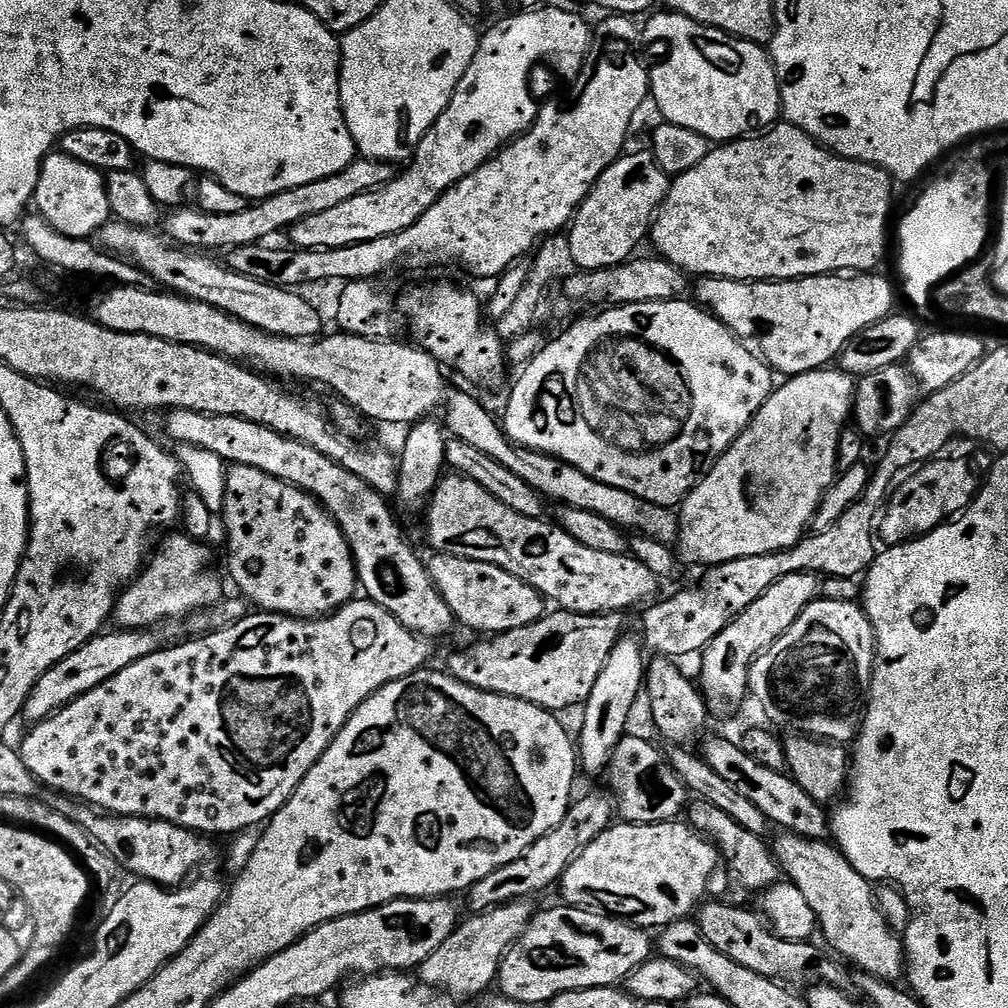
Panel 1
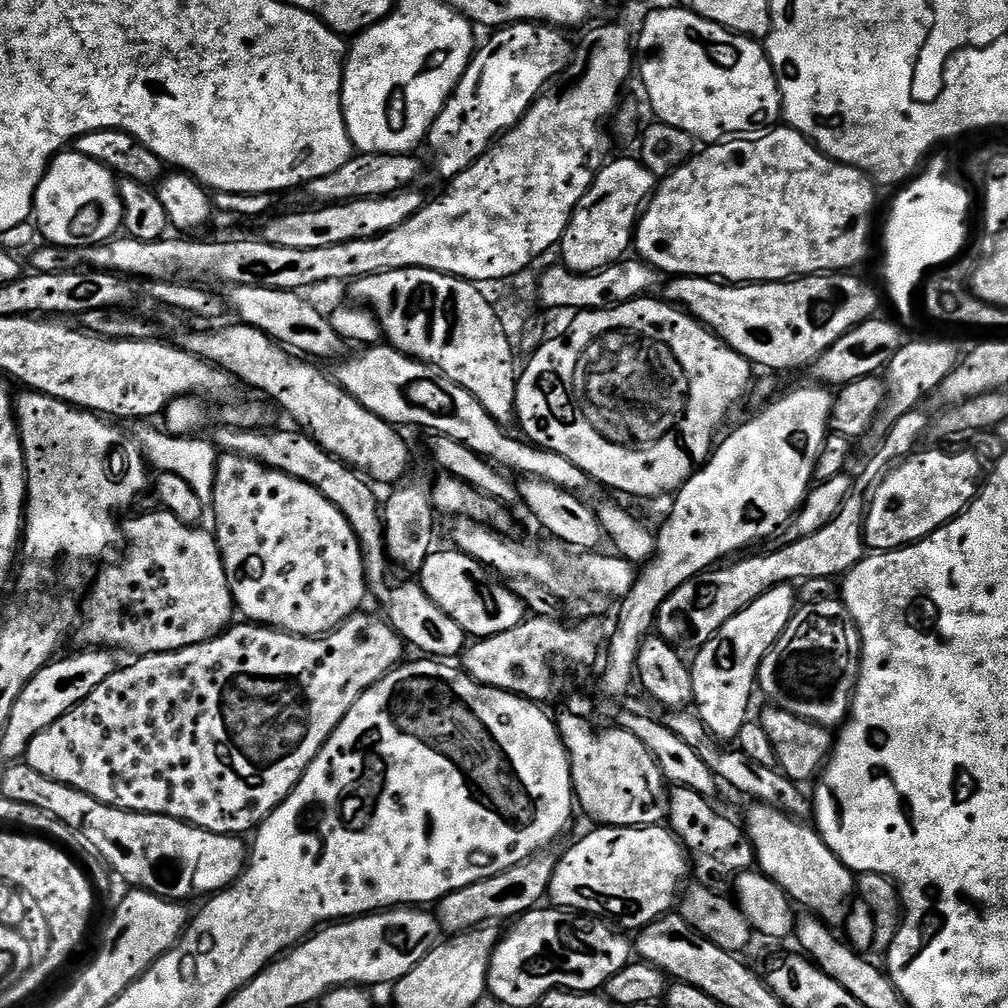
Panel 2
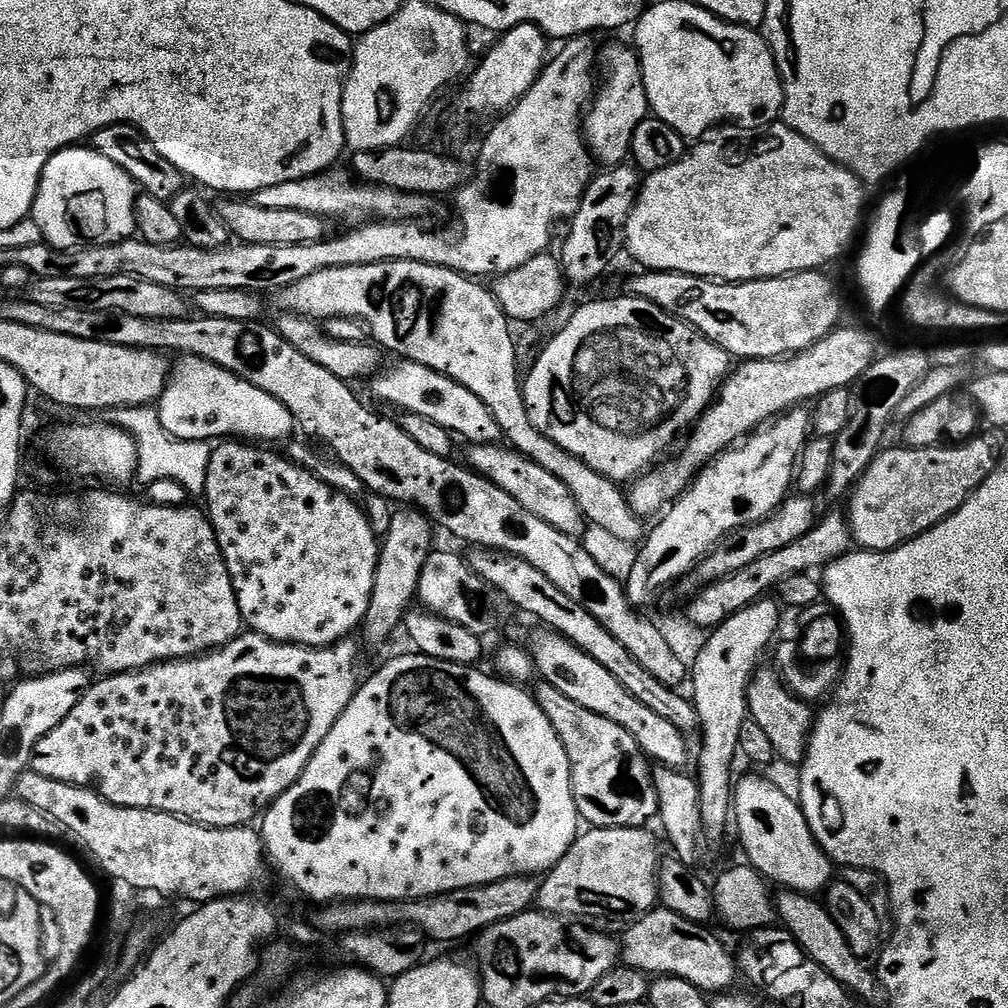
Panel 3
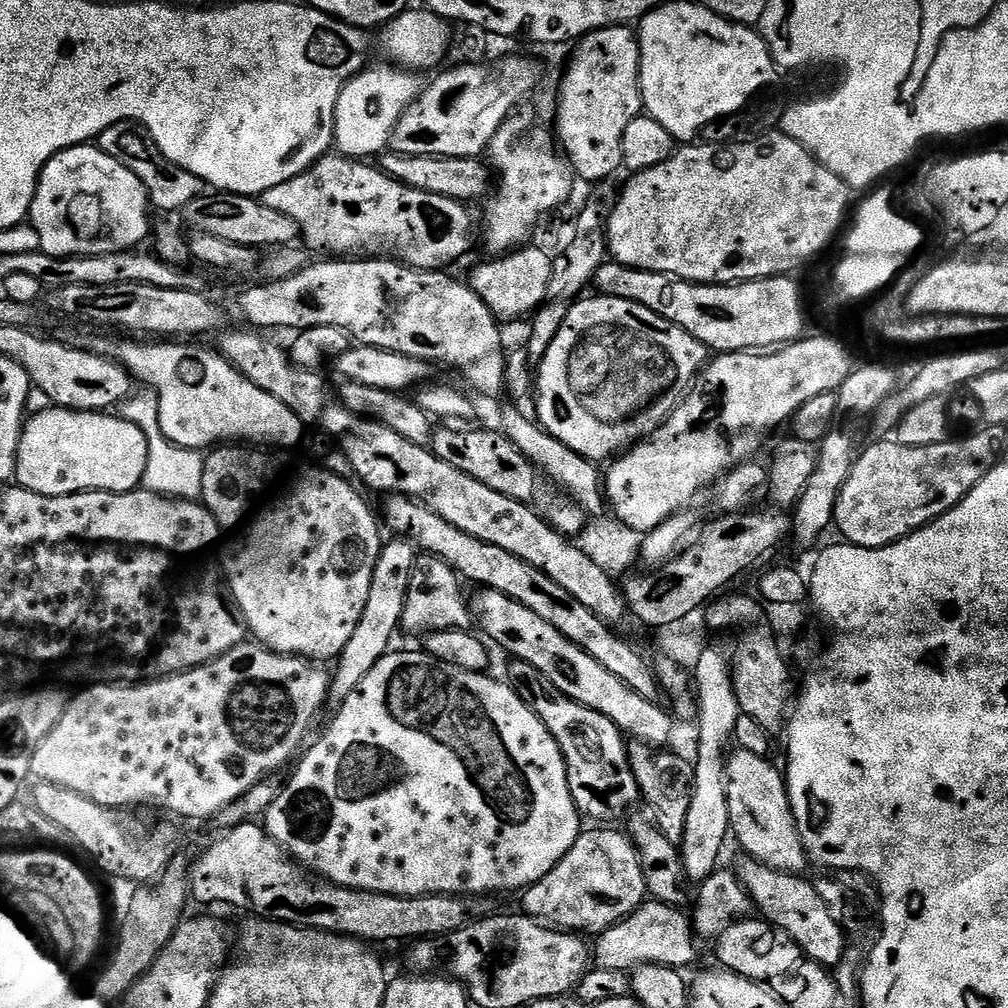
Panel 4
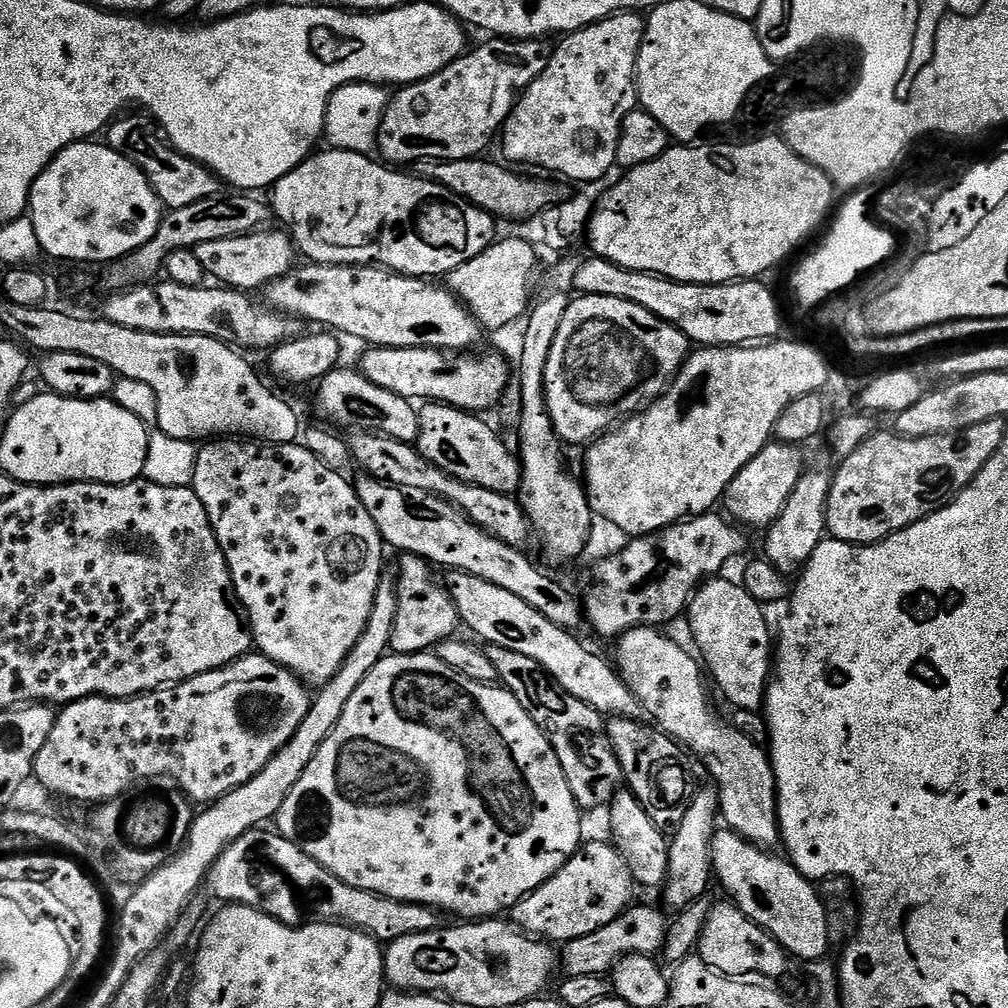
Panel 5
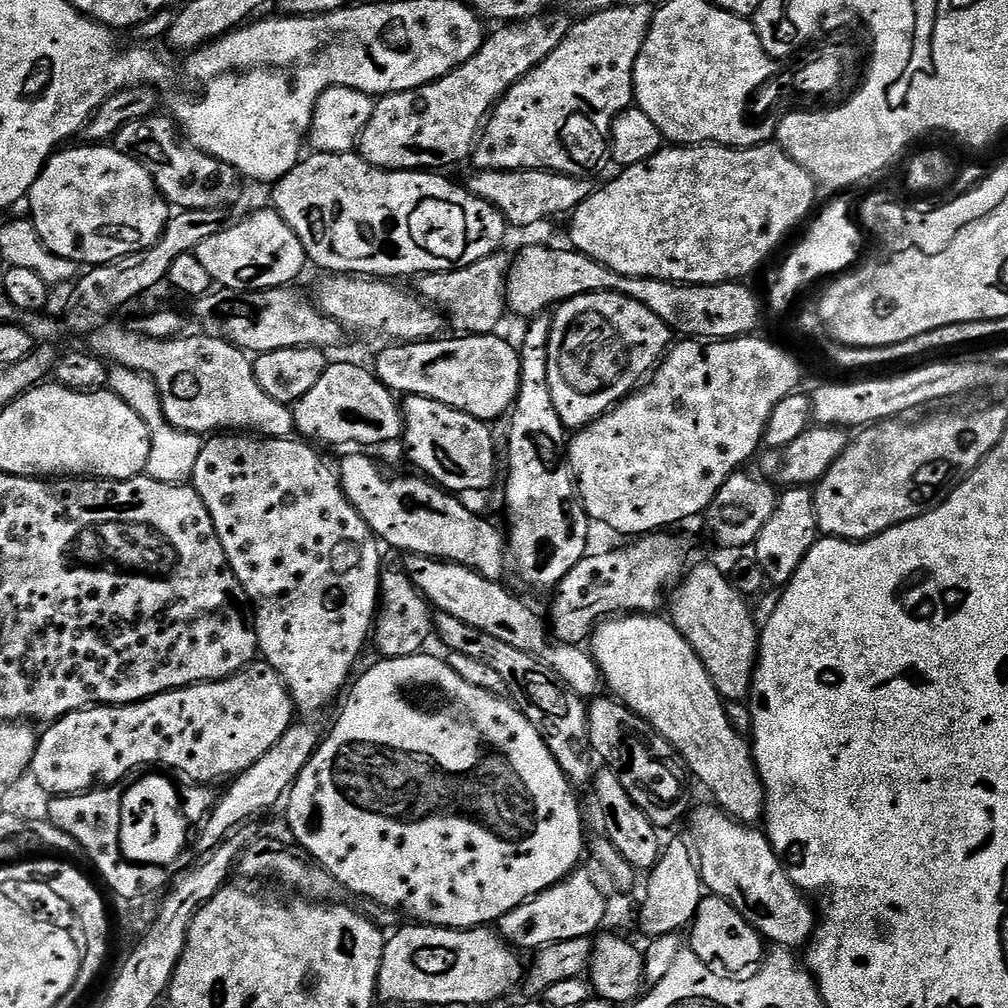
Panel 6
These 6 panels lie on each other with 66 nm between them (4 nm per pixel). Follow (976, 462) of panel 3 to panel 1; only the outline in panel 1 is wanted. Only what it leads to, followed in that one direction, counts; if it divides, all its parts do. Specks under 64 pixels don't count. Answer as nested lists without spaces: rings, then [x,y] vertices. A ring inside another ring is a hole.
[[[937,458],[917,467],[912,476],[901,479],[893,487],[878,521],[878,536],[885,545],[907,544],[917,536],[925,536],[949,519],[951,514],[963,513],[964,509],[976,499],[978,480],[972,468],[964,460],[944,460]]]

